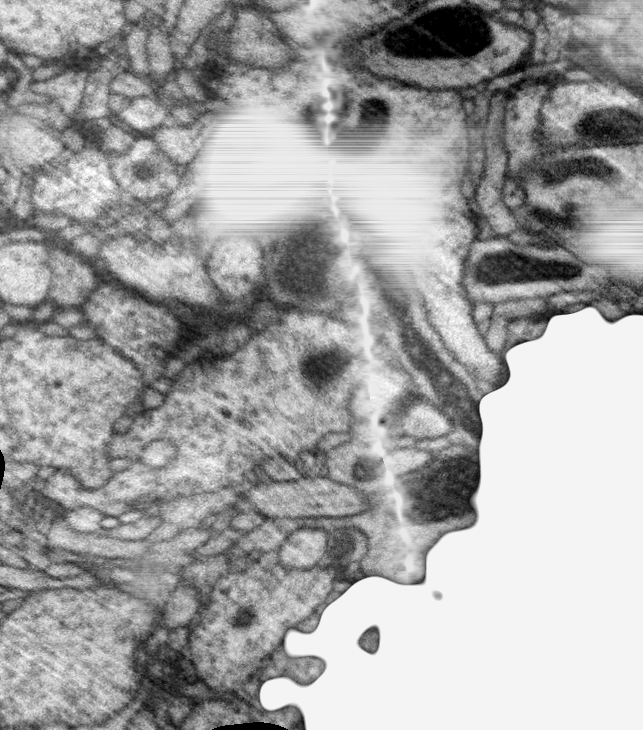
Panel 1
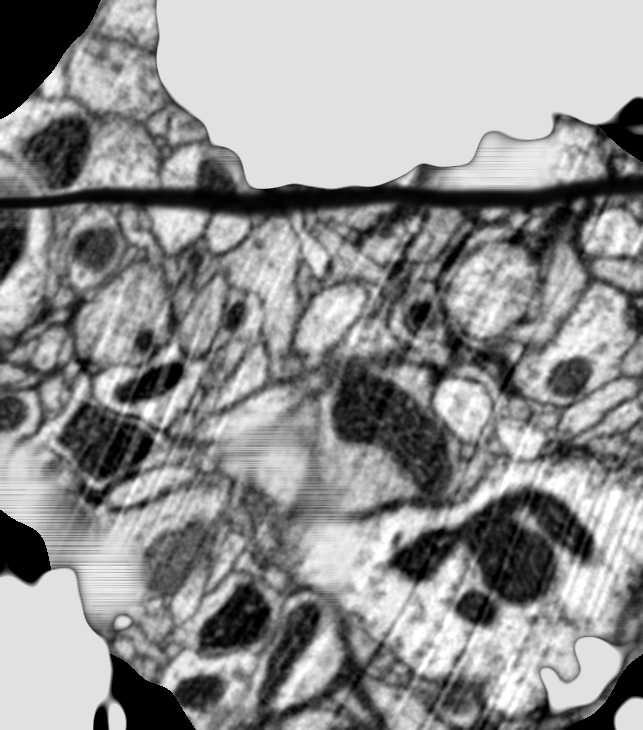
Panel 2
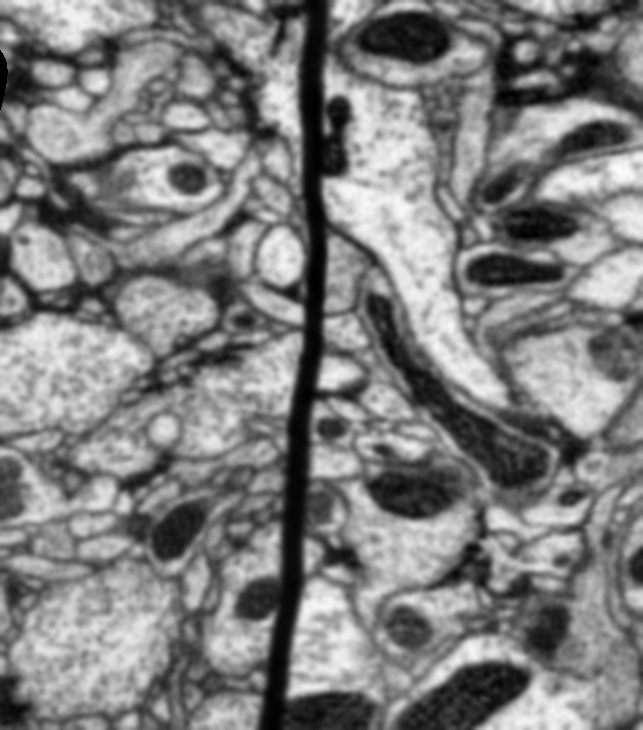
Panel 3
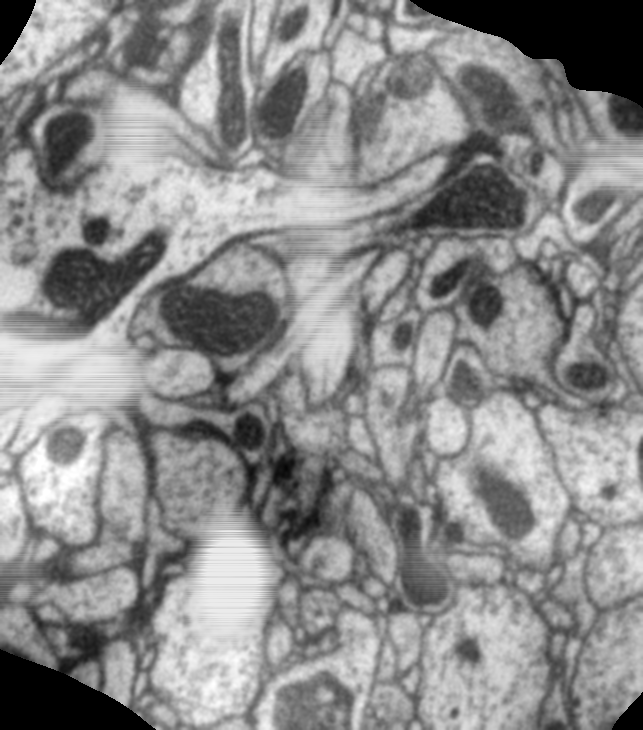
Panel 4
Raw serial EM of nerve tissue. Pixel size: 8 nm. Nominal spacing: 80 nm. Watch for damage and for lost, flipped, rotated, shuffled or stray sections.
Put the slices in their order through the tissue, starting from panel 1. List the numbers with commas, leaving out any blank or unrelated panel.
1, 3, 4, 2

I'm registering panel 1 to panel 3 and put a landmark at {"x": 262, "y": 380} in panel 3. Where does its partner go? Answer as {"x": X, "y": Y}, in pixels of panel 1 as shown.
{"x": 245, "y": 394}

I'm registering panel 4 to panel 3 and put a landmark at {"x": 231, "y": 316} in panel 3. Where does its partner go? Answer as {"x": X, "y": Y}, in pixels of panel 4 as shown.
{"x": 245, "y": 445}

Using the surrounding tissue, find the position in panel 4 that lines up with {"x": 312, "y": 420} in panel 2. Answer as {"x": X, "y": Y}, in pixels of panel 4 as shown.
{"x": 294, "y": 285}

